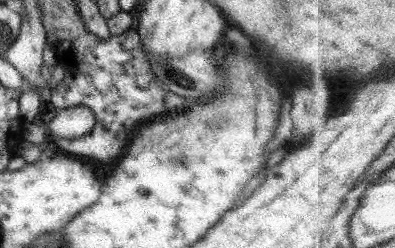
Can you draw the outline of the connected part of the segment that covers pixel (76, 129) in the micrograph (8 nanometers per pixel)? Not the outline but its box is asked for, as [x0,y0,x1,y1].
[48,105,95,139]

